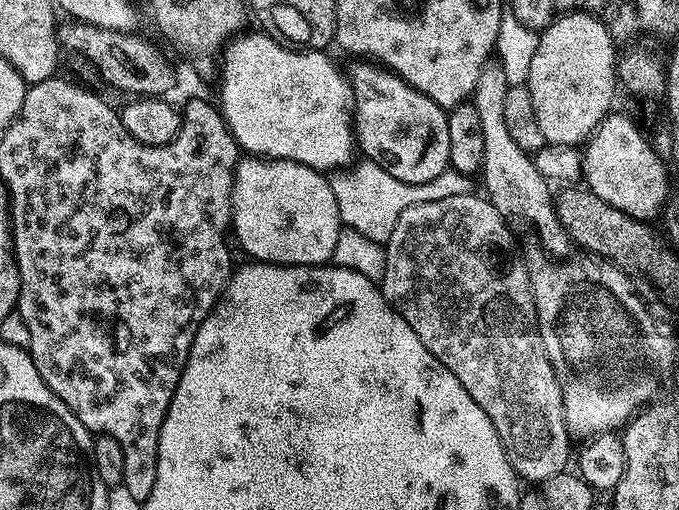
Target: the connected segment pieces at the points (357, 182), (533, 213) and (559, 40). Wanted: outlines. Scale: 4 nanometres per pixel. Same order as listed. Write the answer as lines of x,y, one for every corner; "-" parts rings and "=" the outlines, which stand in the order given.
360,158
353,168
350,167
341,167
330,176
341,225
358,230
358,234
366,234
366,238
381,246
387,245
390,234
394,234
394,226
398,226
398,218
402,218
402,210
406,210
406,206
414,206
418,202
438,202
438,198
467,196
473,191
473,177
455,170
438,174
438,178
430,182
411,184
398,182
394,174
386,174
382,166
367,158
=
492,58
482,66
482,72
478,74
478,86
474,86
470,97
470,103
478,110
478,119
482,121
482,164
479,175
484,176
483,191
487,200
506,218
521,216
529,220
540,234
538,240
544,250
560,258
569,253
570,241
554,207
553,189
548,189
551,188
549,181
538,174
535,159
514,146
514,138
510,138
506,122
502,119
508,87
506,70
502,70
499,60
=
590,12
558,16
539,37
526,86
534,101
534,115
538,117
544,143
583,145
613,111
612,99
618,93
617,45
606,26

